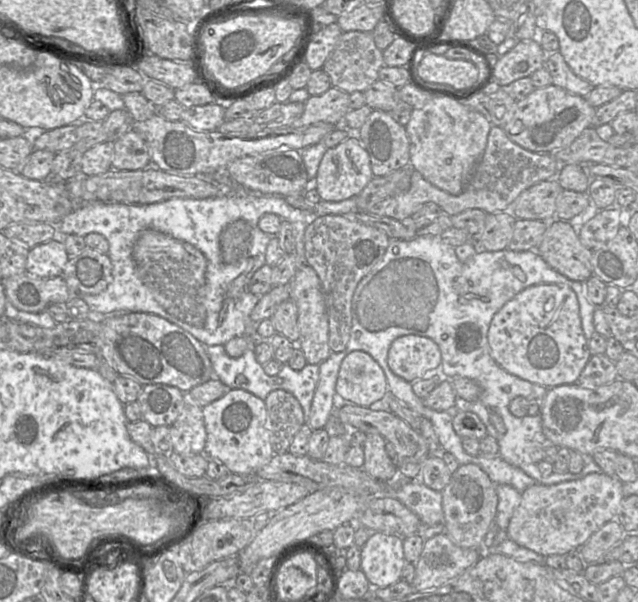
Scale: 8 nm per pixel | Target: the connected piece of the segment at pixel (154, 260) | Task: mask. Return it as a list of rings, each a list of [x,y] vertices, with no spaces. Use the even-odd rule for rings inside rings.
[[[147,229],[134,244],[133,259],[138,277],[168,313],[192,326],[204,326],[207,315],[204,306],[207,259],[201,251],[187,242]]]

